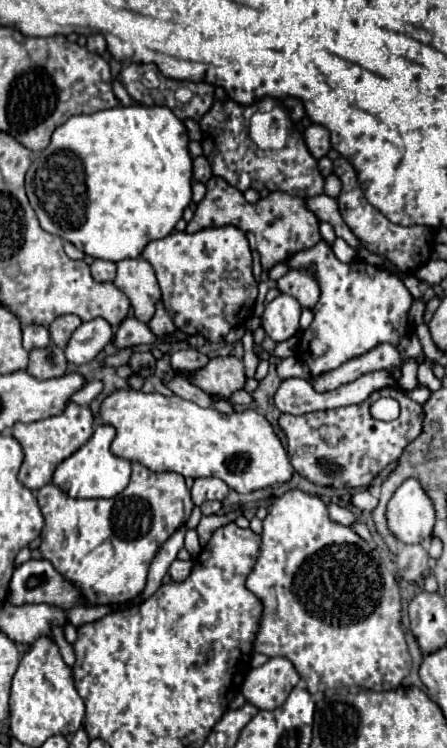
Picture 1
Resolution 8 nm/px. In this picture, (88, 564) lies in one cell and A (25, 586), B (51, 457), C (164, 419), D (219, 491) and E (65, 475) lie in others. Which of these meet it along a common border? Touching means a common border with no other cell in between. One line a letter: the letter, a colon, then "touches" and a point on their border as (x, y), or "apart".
A: touches (74, 585)
B: touches (43, 486)
C: touches (160, 471)
D: touches (190, 496)
E: touches (95, 498)

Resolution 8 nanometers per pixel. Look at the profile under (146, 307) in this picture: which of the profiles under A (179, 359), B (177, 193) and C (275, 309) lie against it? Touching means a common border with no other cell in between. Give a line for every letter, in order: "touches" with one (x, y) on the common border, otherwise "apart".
A: apart
B: touches (128, 257)
C: apart

